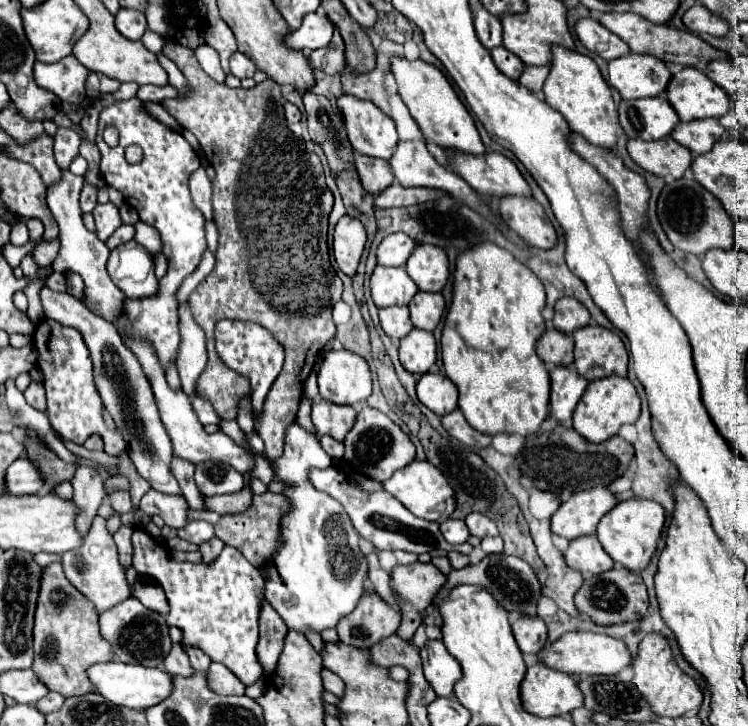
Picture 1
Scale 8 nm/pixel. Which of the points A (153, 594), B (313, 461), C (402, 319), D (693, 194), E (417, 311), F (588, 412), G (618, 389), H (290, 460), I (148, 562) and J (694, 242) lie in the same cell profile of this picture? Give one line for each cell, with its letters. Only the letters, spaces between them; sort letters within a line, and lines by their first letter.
A
B H
C
D J
E
F G
I

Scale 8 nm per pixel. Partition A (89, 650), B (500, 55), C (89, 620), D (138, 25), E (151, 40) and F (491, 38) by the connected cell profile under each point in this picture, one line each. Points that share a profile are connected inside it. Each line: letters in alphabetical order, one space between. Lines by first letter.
A C
B
D
E
F

